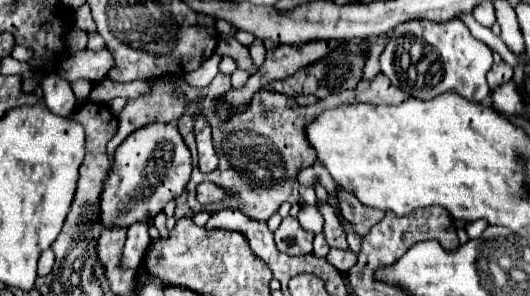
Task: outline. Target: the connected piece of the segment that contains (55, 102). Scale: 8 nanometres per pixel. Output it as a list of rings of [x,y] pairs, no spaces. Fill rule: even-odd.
[[[49,73],[43,78],[43,99],[47,108],[55,115],[66,117],[75,110],[76,97],[70,82],[57,73]]]

